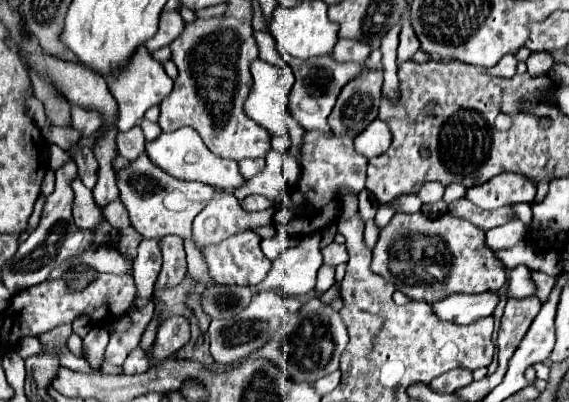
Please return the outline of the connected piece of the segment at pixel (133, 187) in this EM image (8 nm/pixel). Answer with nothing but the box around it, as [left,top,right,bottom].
[116,154,214,282]

